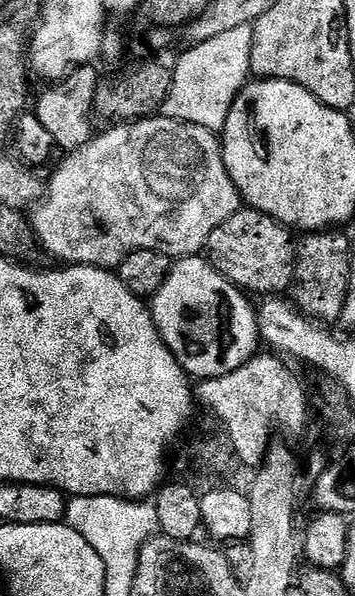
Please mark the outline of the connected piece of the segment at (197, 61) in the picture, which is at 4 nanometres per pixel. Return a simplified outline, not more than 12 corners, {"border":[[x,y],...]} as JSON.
{"border":[[245,24],[185,49],[160,114],[214,133],[250,78]]}

